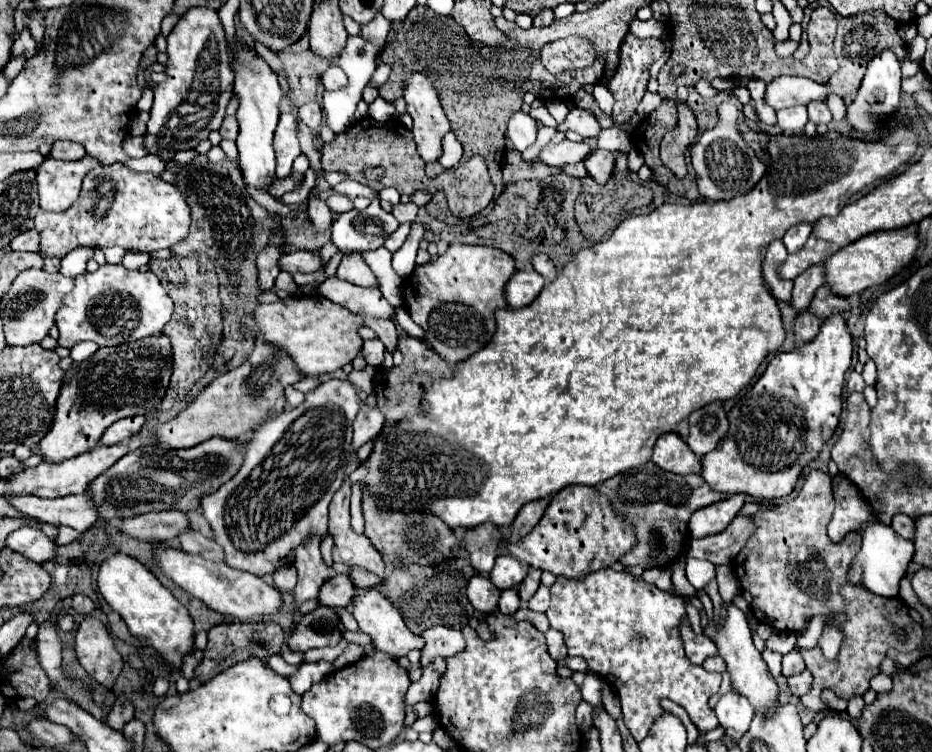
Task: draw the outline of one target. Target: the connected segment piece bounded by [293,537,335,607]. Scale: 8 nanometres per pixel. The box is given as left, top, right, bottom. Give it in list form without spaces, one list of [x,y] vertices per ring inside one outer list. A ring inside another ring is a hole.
[[[309,537],[307,541],[303,541],[303,545],[299,545],[299,549],[295,549],[295,567],[299,571],[293,599],[295,607],[301,607],[303,601],[317,599],[319,585],[323,585],[323,581],[335,575],[335,571],[323,563],[319,543],[321,537]]]

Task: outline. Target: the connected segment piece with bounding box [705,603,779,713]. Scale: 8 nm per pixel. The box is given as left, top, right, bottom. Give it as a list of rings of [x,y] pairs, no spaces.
[[[729,603],[725,607],[725,627],[719,627],[717,623],[713,623],[711,627],[705,629],[705,635],[709,639],[715,641],[719,655],[725,659],[727,663],[727,673],[731,675],[731,687],[733,691],[739,691],[739,695],[747,697],[751,701],[751,705],[755,707],[755,711],[761,713],[771,713],[773,707],[779,703],[779,687],[773,679],[773,675],[769,673],[765,661],[761,659],[761,653],[755,649],[753,639],[751,639],[751,629],[749,623],[743,615],[741,609],[737,609],[733,603]]]

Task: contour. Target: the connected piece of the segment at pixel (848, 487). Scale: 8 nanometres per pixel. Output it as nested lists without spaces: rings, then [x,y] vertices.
[[[841,475],[833,477],[833,497],[835,511],[829,523],[829,537],[831,541],[843,541],[847,533],[857,531],[863,523],[867,523],[873,513],[859,489]]]

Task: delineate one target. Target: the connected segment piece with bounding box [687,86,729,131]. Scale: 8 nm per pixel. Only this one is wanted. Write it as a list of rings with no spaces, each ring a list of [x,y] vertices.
[[[694,86],[688,87],[689,96],[687,99],[687,105],[690,109],[693,109],[697,121],[699,121],[699,131],[705,131],[705,129],[713,129],[718,123],[718,106],[728,99],[729,94],[720,93],[713,99],[703,99],[699,93],[697,93]]]

